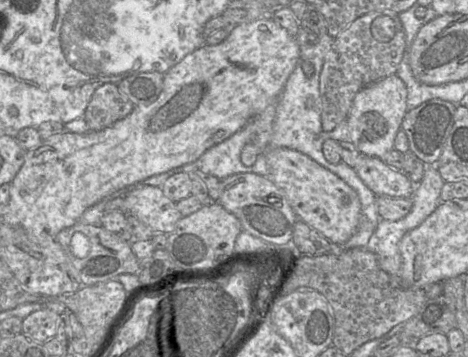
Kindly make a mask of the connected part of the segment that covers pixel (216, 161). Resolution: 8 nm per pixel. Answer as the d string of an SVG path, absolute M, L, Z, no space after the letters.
M250 120L242 129L209 148L196 161L173 170L161 173L159 175L147 178L132 186L134 188L148 186L161 187L163 183L173 174L192 173L201 171L212 175L219 180L227 178L234 174L254 173L260 176L269 177L269 169L266 162L265 153L257 157L252 166L245 166L240 160L240 154L243 147L257 135L257 124Z

